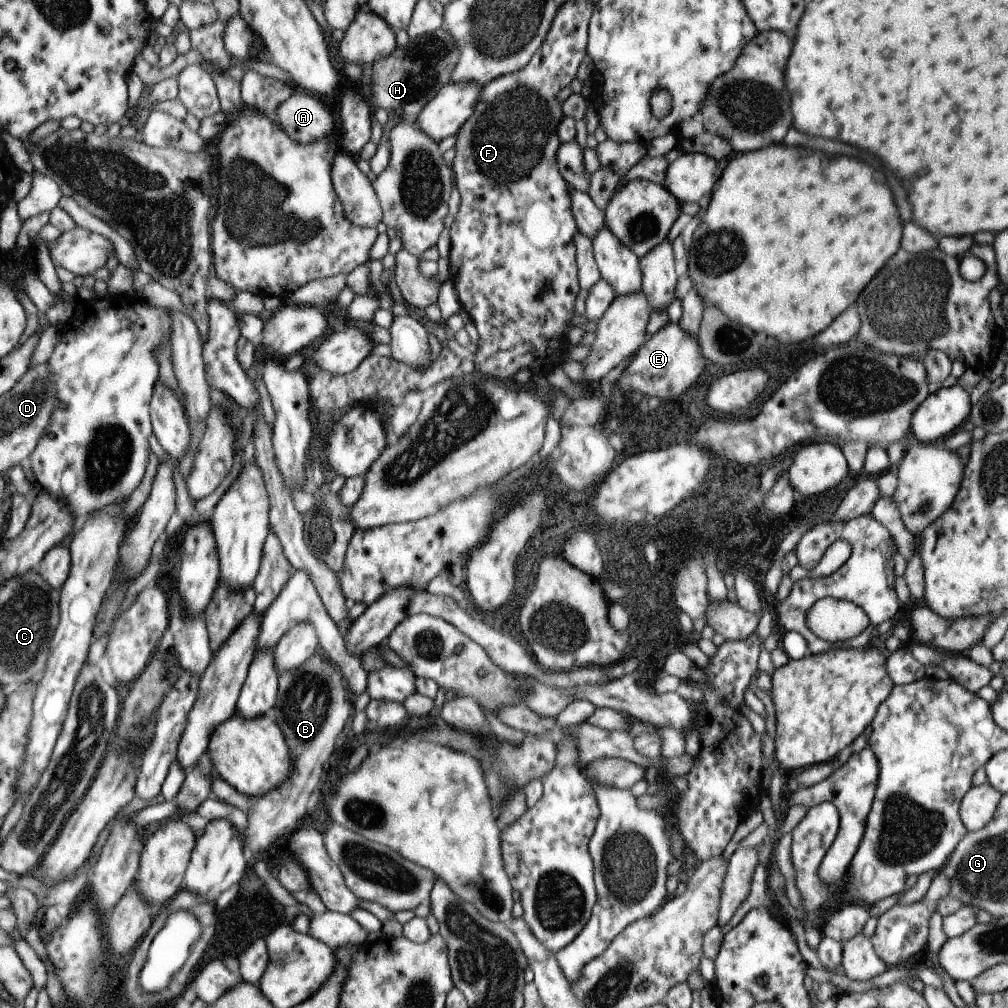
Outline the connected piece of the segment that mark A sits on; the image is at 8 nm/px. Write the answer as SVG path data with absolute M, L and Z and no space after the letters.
M296 89L276 108L273 124L302 145L326 139L335 131L333 113L319 97Z

